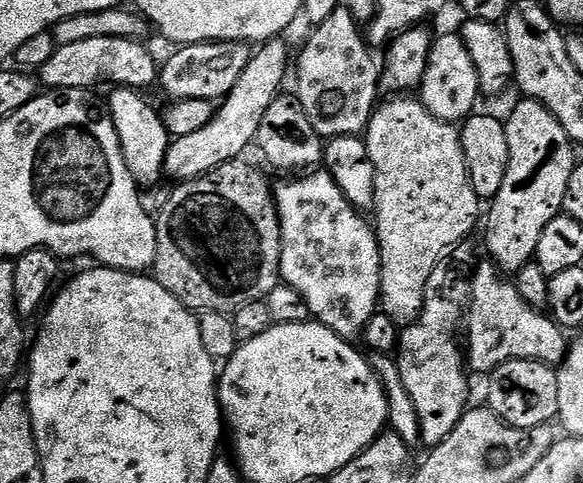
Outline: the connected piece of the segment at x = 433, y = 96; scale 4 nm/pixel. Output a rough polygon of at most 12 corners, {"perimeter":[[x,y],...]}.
{"perimeter":[[459,34],[435,40],[418,97],[453,125],[477,110],[480,78]]}

